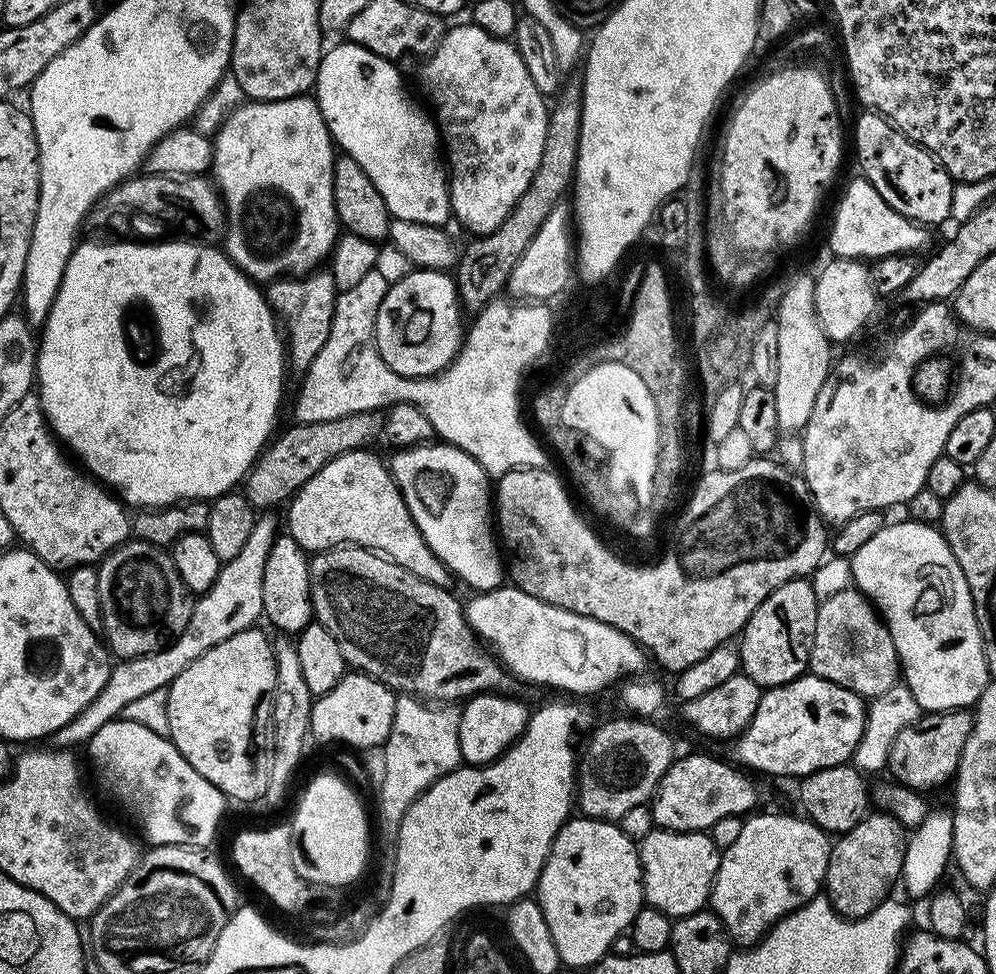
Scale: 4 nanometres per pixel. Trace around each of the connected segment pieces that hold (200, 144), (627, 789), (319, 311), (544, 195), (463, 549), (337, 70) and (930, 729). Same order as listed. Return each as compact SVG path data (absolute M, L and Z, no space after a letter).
M231 70L224 72L222 78L216 84L215 90L204 100L203 106L196 112L192 119L192 126L176 128L168 136L163 136L148 153L146 168L149 173L158 176L198 176L207 173L212 166L213 141L208 140L203 134L215 135L224 118L241 103L243 92Z
M648 718L627 719L608 720L600 729L597 727L579 753L578 808L585 817L619 822L633 806L648 804L666 770L677 759L676 744L666 729Z
M328 270L309 272L307 276L281 276L267 285L267 302L277 321L282 322L282 332L286 337L286 364L296 378L303 377L310 370L314 358L318 358L318 350L326 346L330 322L334 322L337 291Z
M576 79L569 84L567 81L560 88L548 113L546 147L542 149L542 162L538 162L538 170L534 170L534 178L530 178L526 194L518 198L514 210L510 210L510 214L502 222L502 226L498 226L498 230L472 238L465 248L463 245L456 261L454 279L456 293L460 295L465 313L475 314L482 311L507 289L510 274L514 266L518 266L522 254L526 254L526 246L530 246L535 234L541 229L542 222L549 217L550 210L565 199L564 194L567 190L569 193L576 174L583 105L584 89L581 81Z
M443 442L417 444L415 448L402 448L393 453L392 460L390 459L392 477L400 487L402 498L426 546L434 550L434 554L455 579L457 576L462 583L476 588L472 590L477 593L501 587L506 580L506 564L502 559L501 545L494 535L494 492L484 467L462 449Z
M343 43L329 52L327 49L321 55L314 85L314 99L320 105L333 141L339 151L354 158L354 162L366 170L370 182L378 186L378 194L382 194L382 202L386 202L389 216L406 222L447 225L452 204L448 201L448 176L442 159L442 137L435 119L427 111L424 113L418 105L412 104L404 89L404 80L393 61L384 60L357 44Z
M953 708L950 712L929 712L921 715L920 719L906 726L893 740L890 746L887 771L892 771L891 779L897 784L904 784L908 788L929 790L936 788L953 779L956 767L962 758L962 750L966 746L966 738L970 738L973 713L966 708Z

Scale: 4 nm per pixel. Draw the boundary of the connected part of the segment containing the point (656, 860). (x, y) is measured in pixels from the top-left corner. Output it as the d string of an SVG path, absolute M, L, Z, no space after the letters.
M657 830L639 841L638 851L647 907L657 908L668 916L679 918L701 911L709 903L712 883L720 865L721 849L717 848L707 831Z

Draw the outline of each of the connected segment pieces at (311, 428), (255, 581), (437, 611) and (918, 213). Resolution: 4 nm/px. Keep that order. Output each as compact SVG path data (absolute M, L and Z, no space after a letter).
M380 410L350 414L334 418L330 422L293 423L293 428L286 429L280 437L277 435L256 457L252 471L248 473L246 483L243 485L243 495L248 497L252 507L257 510L291 501L292 497L303 488L304 483L314 478L318 470L322 470L322 466L347 452L367 449L376 439L379 441L385 423L385 413Z
M257 519L256 524L250 530L250 538L246 538L246 546L234 554L234 558L223 561L220 565L220 573L210 586L208 592L203 593L193 603L190 622L186 622L186 630L176 640L173 640L167 648L155 652L149 656L135 656L129 660L120 660L112 664L112 672L106 678L106 686L90 702L90 706L83 708L78 715L66 726L52 733L51 743L60 750L75 749L75 744L87 745L93 734L102 730L111 720L121 715L124 707L130 702L153 693L154 690L167 688L194 662L194 658L202 658L206 650L218 646L218 642L226 642L226 638L234 638L242 630L253 627L264 615L262 606L262 574L266 574L266 558L270 558L270 546L274 546L278 535L276 524L272 520Z
M329 548L315 553L308 561L308 569L315 623L330 630L349 669L373 676L393 693L415 696L425 702L463 702L481 692L504 694L514 684L508 669L491 651L482 647L468 624L465 605L459 604L448 588L440 588L410 574L410 570L371 548Z
M867 110L859 113L856 120L856 160L860 163L859 170L871 186L874 186L890 207L910 219L913 223L923 226L933 226L946 221L952 214L952 199L954 198L954 181L952 175L933 158L922 146L906 138L892 124L889 124L879 112Z

